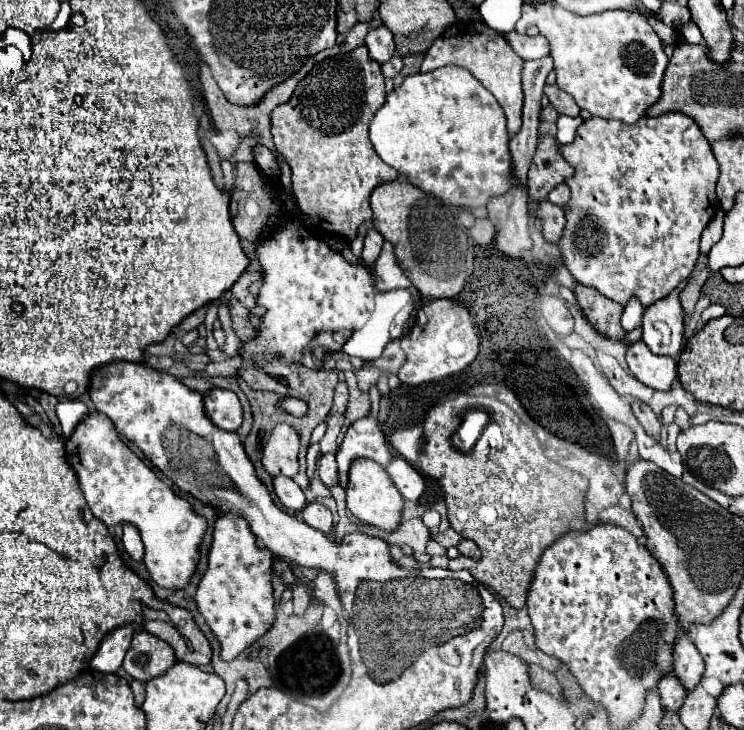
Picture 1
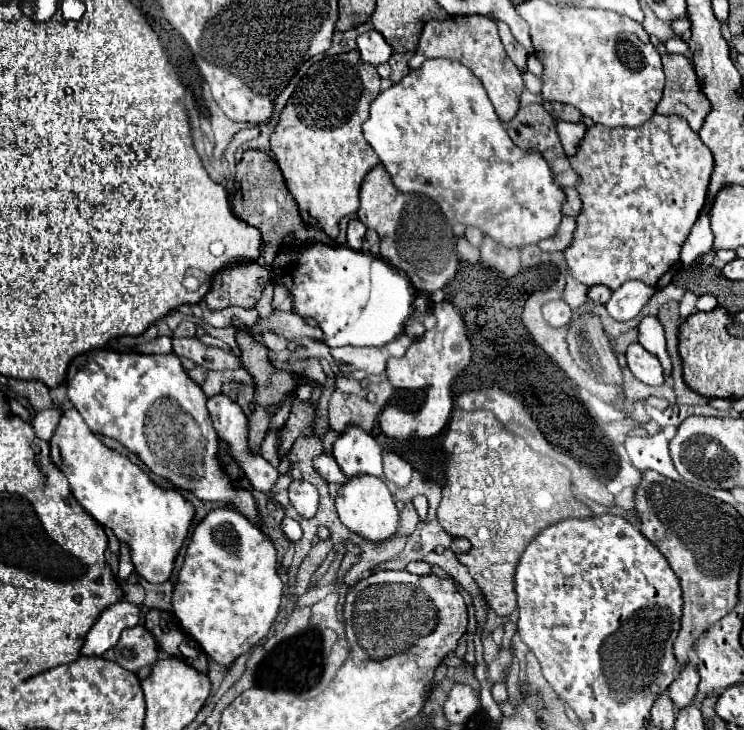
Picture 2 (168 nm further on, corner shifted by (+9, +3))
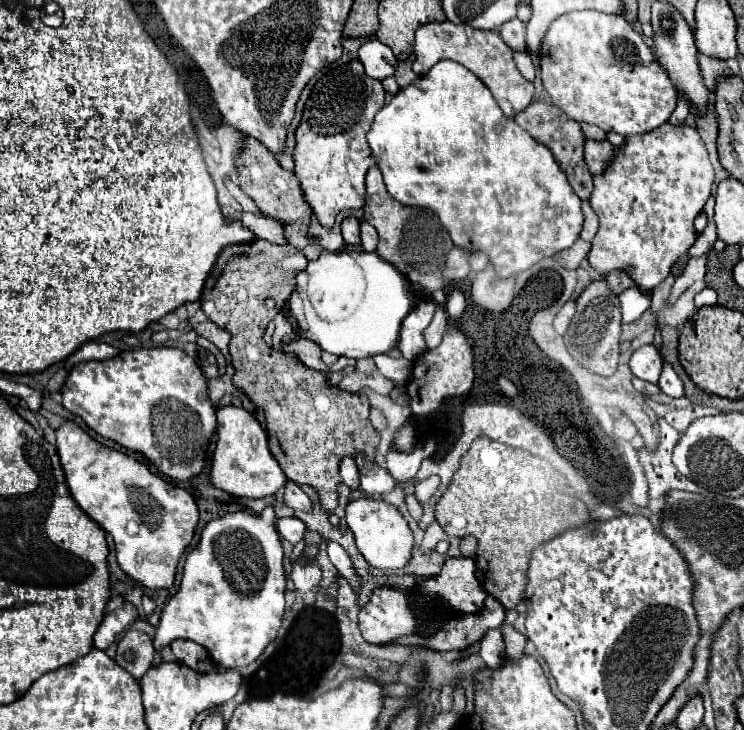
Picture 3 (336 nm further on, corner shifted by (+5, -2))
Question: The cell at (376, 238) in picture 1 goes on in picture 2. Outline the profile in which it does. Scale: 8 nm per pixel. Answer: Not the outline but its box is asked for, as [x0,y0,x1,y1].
[348,220,366,250]

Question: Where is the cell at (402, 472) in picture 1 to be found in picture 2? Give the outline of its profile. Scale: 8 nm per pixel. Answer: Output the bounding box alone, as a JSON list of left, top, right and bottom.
[384,454,412,486]

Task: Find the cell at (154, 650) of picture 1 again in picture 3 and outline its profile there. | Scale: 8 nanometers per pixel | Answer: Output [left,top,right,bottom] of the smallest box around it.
[116,629,154,679]

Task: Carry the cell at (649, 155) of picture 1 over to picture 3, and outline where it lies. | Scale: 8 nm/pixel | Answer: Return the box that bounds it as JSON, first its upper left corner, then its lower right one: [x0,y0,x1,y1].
[588,123,714,291]

